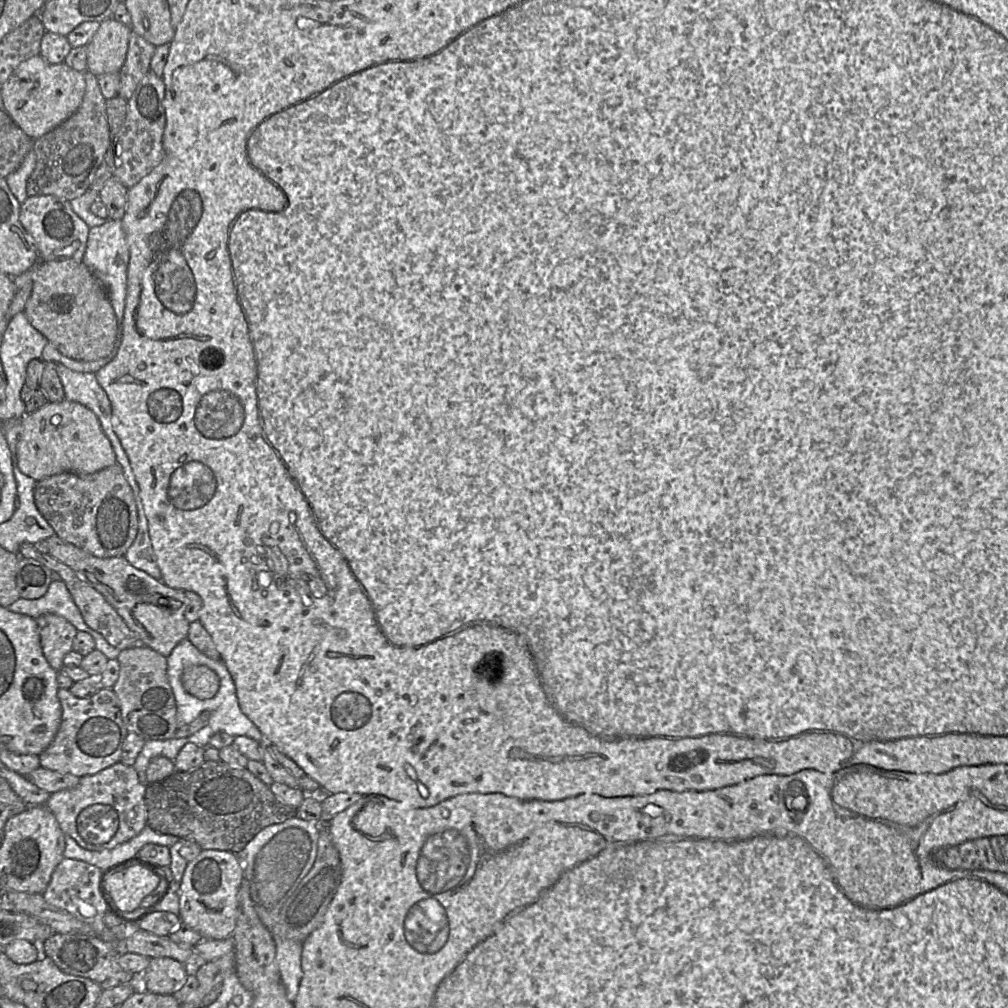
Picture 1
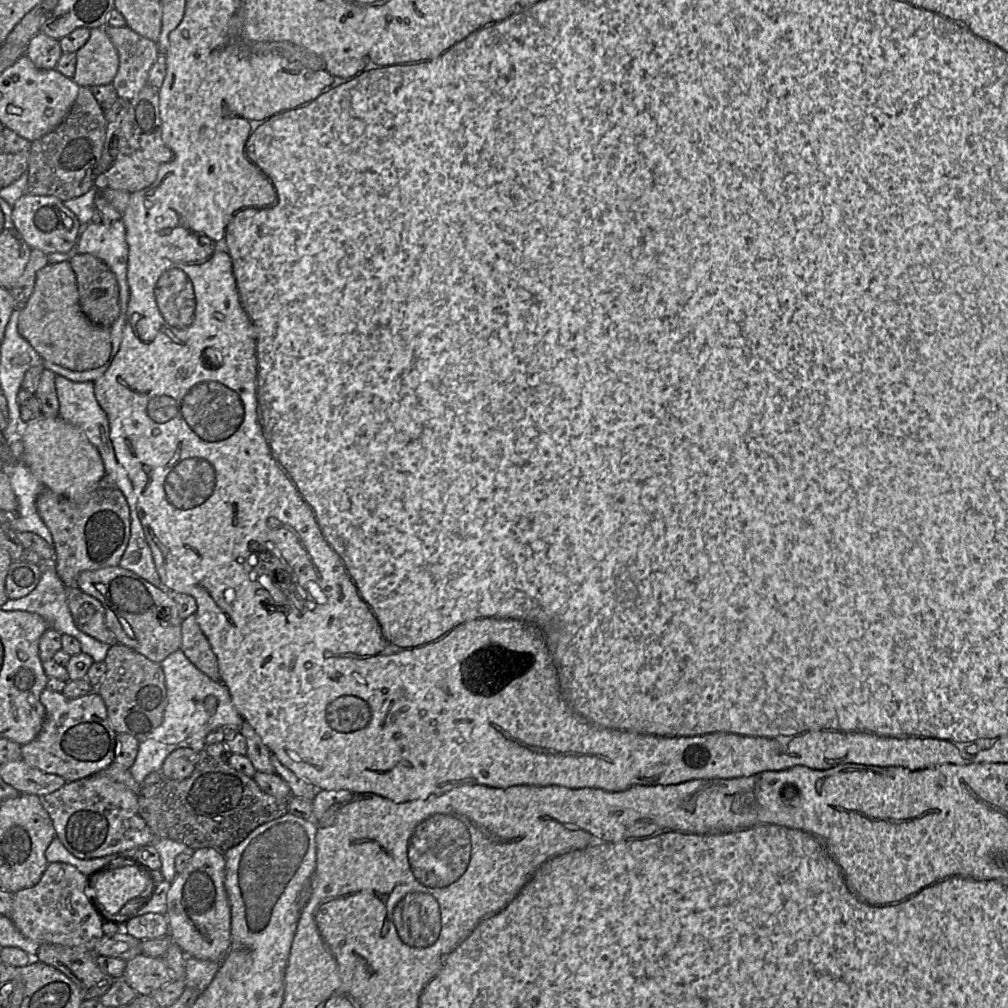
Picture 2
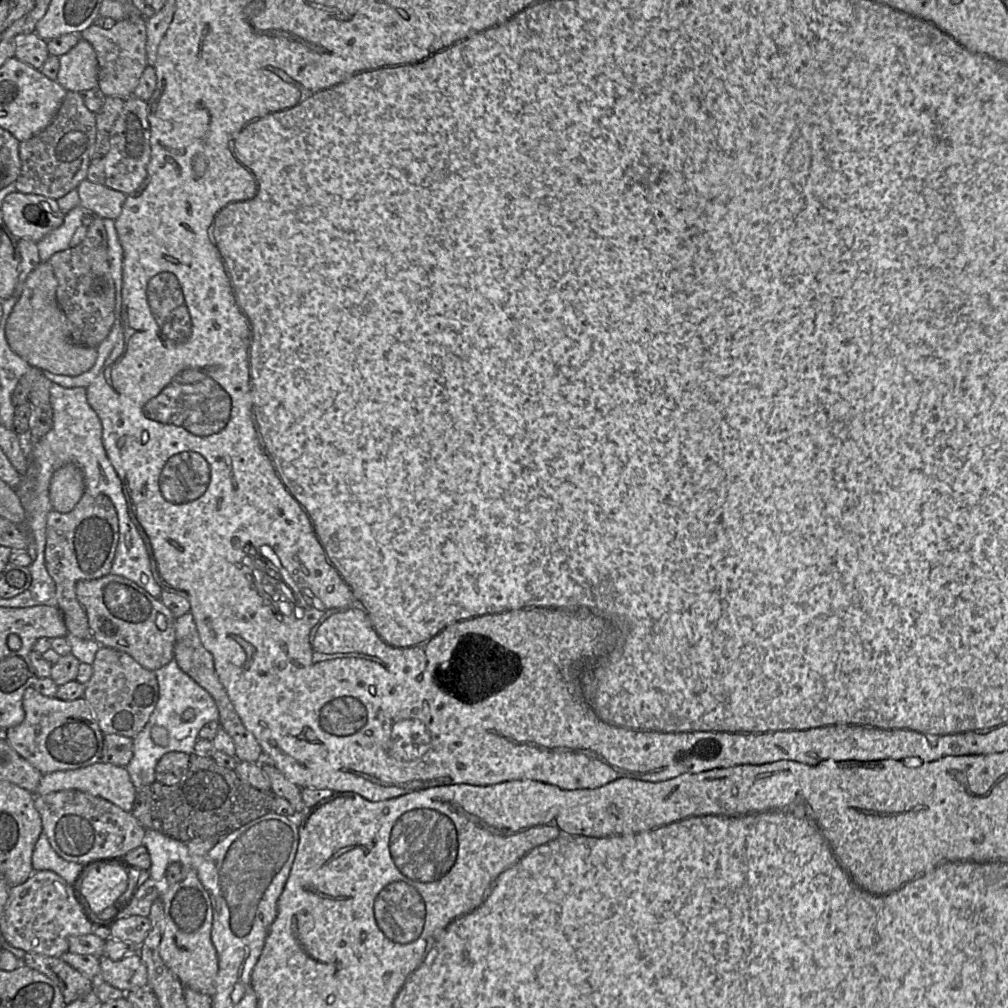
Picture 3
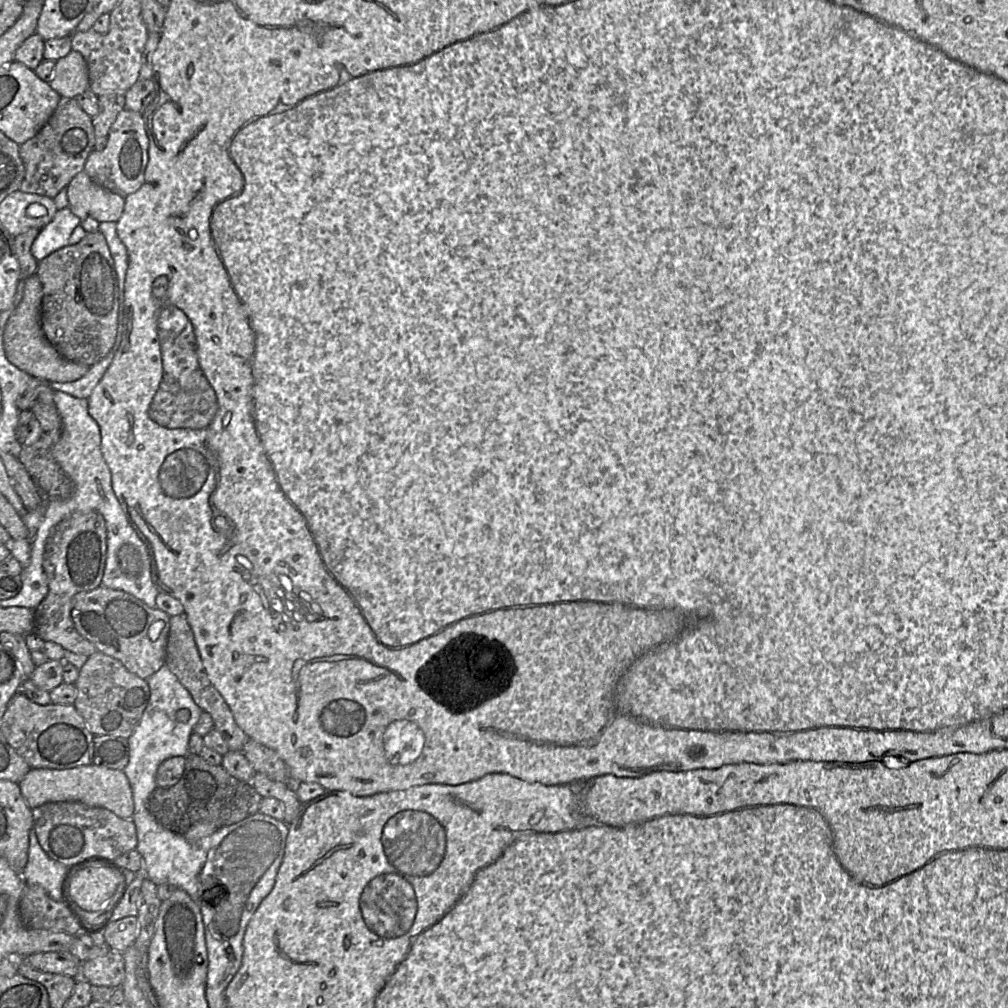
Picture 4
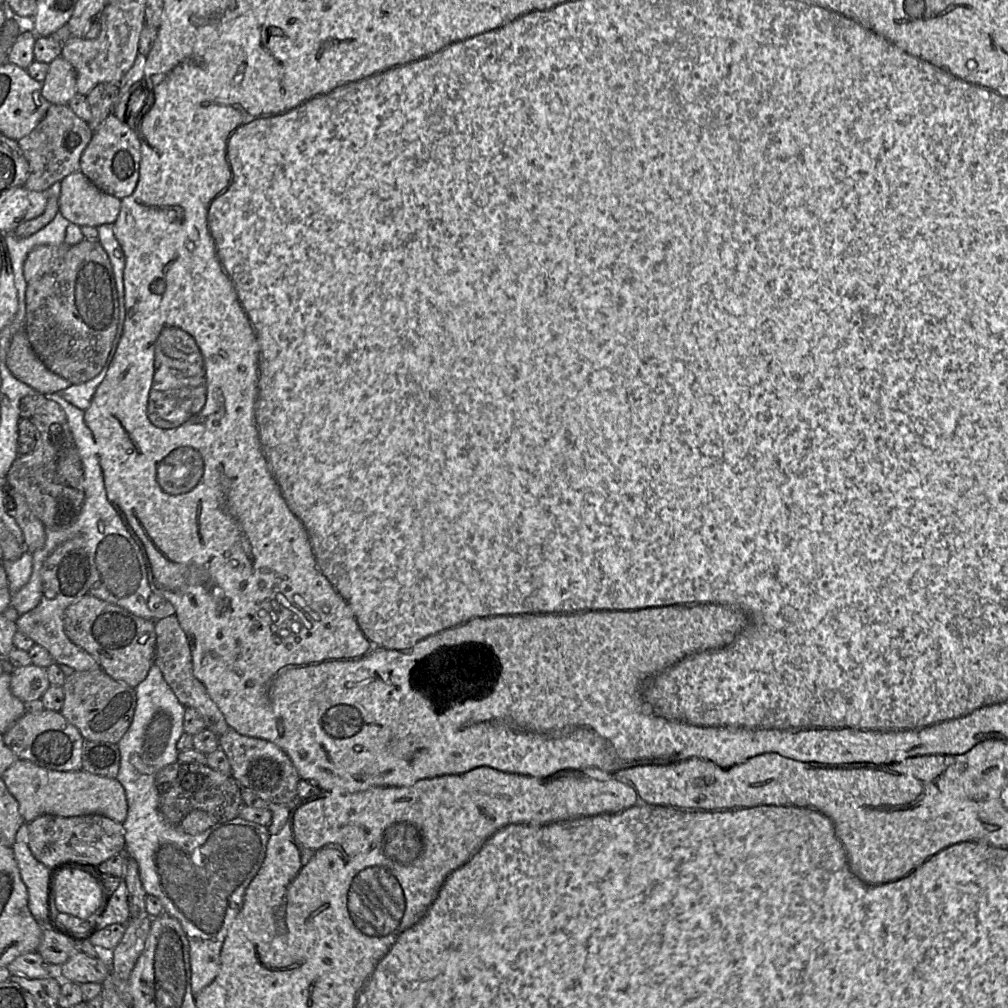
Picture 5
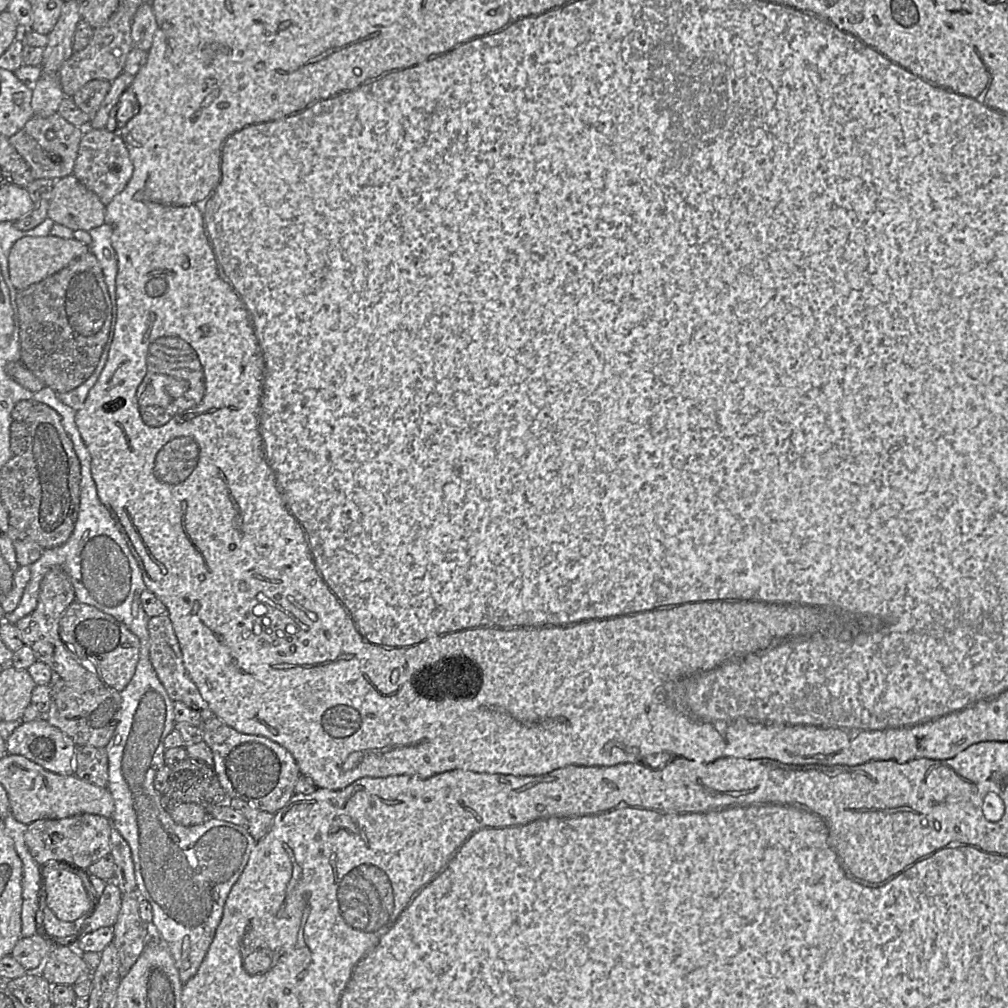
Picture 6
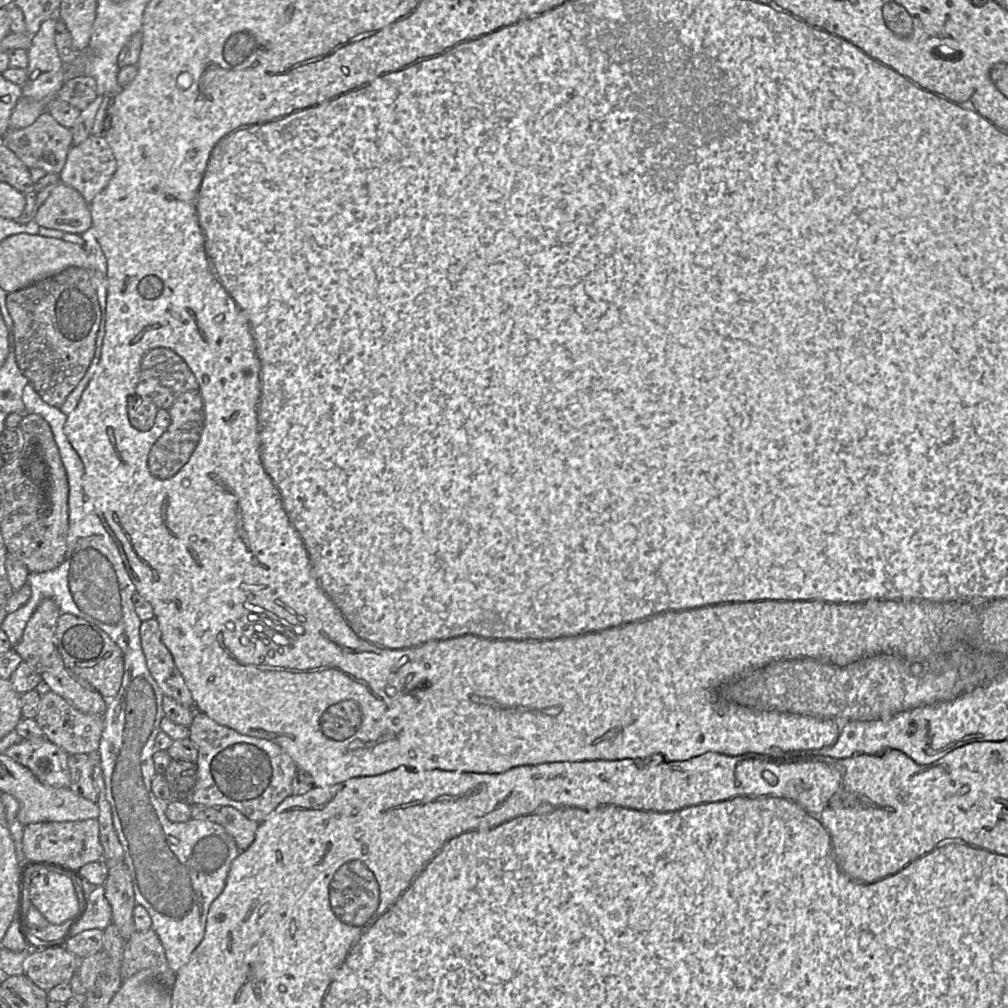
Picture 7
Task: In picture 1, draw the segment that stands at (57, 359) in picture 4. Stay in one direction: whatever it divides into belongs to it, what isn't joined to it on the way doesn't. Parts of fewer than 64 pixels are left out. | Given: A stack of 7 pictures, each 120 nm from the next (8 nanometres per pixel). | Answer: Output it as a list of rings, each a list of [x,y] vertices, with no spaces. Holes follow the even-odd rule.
[[[74,260],[39,261],[32,270],[33,288],[24,309],[30,324],[68,358],[95,361],[107,357],[117,340],[117,318],[93,272]]]

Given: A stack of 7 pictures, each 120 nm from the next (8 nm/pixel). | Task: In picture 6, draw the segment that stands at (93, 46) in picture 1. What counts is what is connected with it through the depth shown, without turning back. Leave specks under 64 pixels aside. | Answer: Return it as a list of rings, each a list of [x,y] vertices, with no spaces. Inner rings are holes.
[[[42,74],[31,88],[33,116],[47,117],[58,111],[59,104],[65,97],[59,83],[58,74]]]

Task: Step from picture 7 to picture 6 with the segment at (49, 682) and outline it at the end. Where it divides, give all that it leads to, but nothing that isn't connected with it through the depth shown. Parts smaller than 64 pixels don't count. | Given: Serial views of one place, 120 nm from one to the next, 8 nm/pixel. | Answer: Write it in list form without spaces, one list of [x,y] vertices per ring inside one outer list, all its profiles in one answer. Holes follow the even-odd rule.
[[[60,567],[51,568],[40,584],[40,594],[35,610],[19,620],[15,626],[24,646],[33,650],[36,660],[46,664],[54,674],[67,682],[74,690],[78,692],[99,691],[105,684],[94,666],[72,653],[59,635],[60,620],[75,600],[75,591],[67,574]]]

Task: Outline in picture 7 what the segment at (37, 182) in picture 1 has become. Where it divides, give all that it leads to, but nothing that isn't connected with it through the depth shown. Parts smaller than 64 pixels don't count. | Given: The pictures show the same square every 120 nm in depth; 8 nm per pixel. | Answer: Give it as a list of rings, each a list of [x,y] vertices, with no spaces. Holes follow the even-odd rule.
[[[45,110],[31,125],[17,130],[9,130],[2,138],[4,144],[28,168],[40,168],[46,173],[59,175],[66,163],[68,153],[73,146],[72,137],[72,130],[59,124]]]

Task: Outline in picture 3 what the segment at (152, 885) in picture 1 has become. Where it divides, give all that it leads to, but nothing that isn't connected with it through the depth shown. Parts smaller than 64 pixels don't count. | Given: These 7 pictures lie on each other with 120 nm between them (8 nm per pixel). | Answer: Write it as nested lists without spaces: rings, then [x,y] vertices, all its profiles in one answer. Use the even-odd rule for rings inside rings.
[[[92,862],[84,865],[80,876],[73,884],[82,908],[102,914],[120,908],[127,902],[138,886],[138,872],[117,865]]]

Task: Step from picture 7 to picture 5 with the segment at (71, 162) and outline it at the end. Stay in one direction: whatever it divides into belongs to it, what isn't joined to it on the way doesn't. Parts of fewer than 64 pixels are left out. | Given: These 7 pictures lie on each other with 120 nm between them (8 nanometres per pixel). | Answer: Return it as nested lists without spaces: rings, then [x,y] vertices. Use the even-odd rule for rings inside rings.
[[[110,114],[93,131],[91,140],[80,158],[81,171],[95,186],[120,200],[133,193],[138,179],[141,162],[140,141],[132,128]]]

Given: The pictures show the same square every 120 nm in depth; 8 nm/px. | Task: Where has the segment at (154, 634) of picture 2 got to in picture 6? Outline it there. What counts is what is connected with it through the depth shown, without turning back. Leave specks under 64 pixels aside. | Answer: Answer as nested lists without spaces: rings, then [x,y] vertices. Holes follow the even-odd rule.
[[[74,601],[60,620],[59,635],[72,653],[94,666],[106,686],[121,692],[129,684],[139,661],[140,641],[123,622],[93,606]]]

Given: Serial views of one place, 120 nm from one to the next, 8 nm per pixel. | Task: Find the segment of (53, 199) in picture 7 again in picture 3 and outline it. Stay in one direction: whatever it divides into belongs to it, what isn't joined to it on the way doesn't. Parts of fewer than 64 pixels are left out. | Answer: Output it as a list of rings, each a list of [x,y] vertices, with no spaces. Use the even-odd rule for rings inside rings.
[[[84,179],[76,190],[80,200],[79,206],[85,212],[112,220],[118,218],[126,196],[129,195],[102,184],[93,183],[88,179]]]

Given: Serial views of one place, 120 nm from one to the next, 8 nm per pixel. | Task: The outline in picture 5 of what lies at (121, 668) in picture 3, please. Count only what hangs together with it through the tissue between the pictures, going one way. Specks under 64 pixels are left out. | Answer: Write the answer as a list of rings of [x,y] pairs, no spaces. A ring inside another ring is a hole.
[[[101,668],[74,671],[66,676],[62,688],[64,703],[60,713],[80,731],[84,740],[119,742],[133,719],[137,704],[135,688],[113,679]]]

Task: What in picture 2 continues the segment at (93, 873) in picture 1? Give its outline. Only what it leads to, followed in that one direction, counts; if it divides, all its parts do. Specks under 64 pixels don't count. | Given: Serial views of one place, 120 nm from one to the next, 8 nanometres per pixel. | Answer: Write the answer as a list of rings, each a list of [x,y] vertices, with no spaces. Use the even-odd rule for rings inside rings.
[[[50,863],[35,886],[13,893],[13,906],[8,918],[24,937],[40,945],[58,944],[93,950],[104,932],[101,912],[87,891],[89,889],[93,896],[88,881],[88,876],[70,864]]]

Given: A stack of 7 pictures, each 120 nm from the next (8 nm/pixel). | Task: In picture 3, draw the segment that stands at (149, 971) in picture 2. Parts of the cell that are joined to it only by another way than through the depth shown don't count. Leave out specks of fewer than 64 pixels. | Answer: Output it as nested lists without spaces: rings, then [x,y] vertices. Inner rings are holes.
[[[136,952],[129,953],[119,960],[100,957],[99,981],[128,992],[147,987],[147,969]]]

